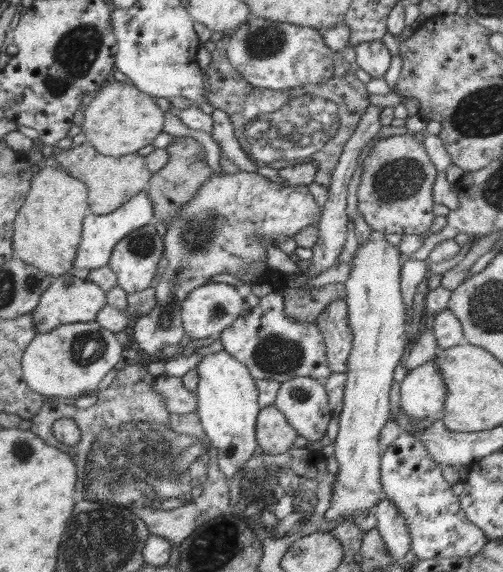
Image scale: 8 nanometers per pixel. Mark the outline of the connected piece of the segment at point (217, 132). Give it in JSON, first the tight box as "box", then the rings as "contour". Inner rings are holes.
{"box":[211,108,259,172],"contour":[[[215,108],[211,117],[215,124],[211,132],[212,139],[219,144],[222,155],[232,161],[238,169],[247,172],[256,172],[259,164],[252,161],[248,157],[248,154],[244,153],[244,150],[240,148],[227,113],[222,108]]]}

